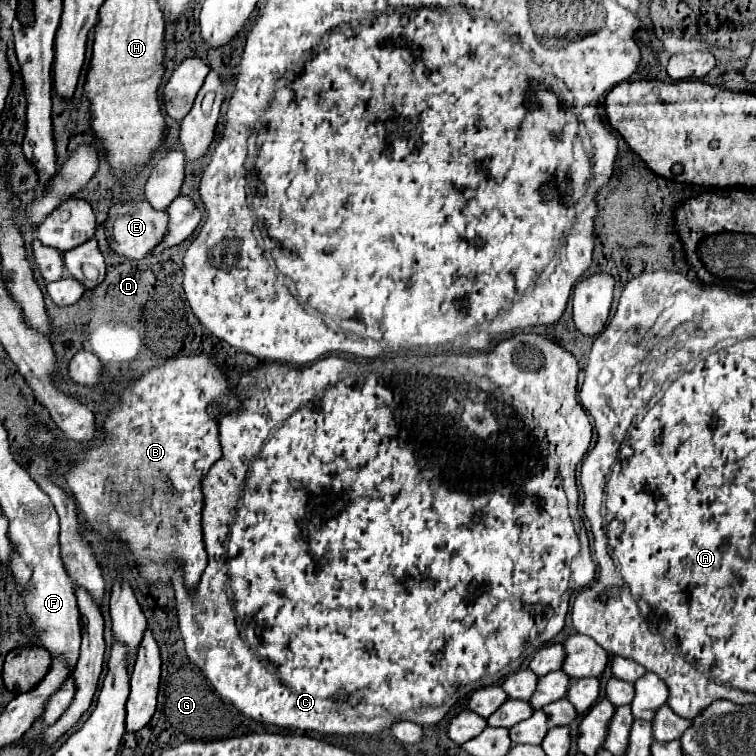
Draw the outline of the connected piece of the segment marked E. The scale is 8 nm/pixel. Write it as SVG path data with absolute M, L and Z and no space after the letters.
M148 201L130 203L130 205L116 205L110 209L106 219L106 235L108 243L114 253L128 257L128 259L144 259L152 253L154 245L160 245L164 233L168 229L168 213L156 211Z

